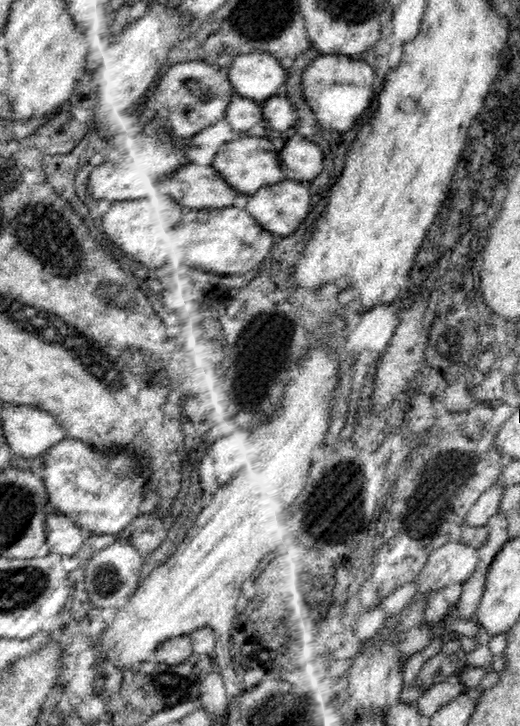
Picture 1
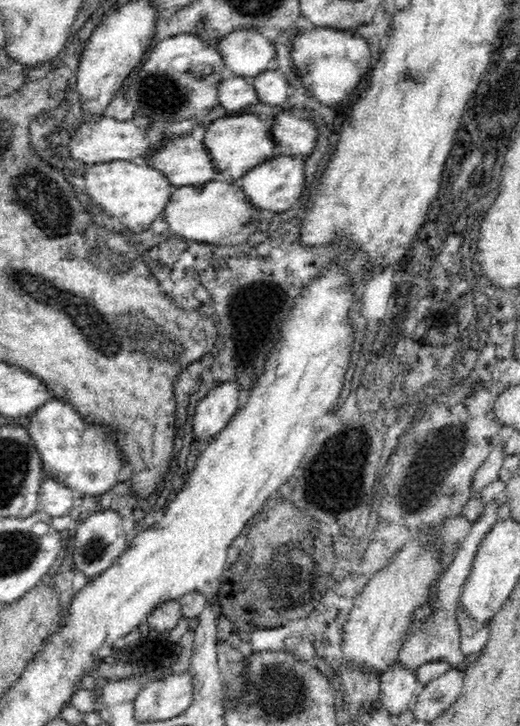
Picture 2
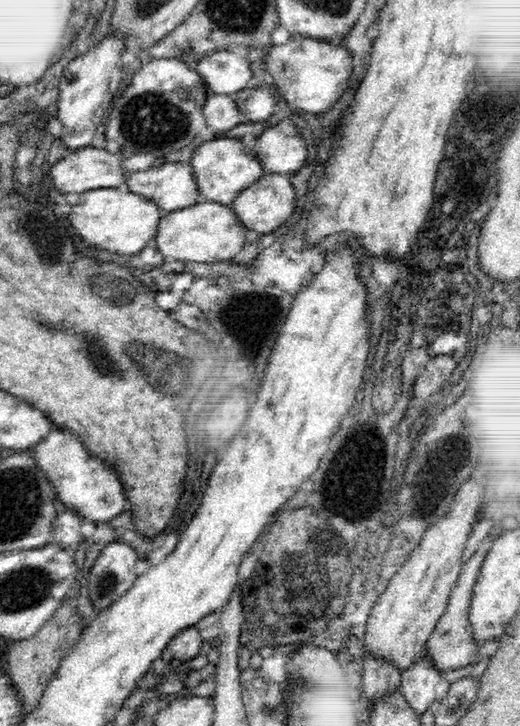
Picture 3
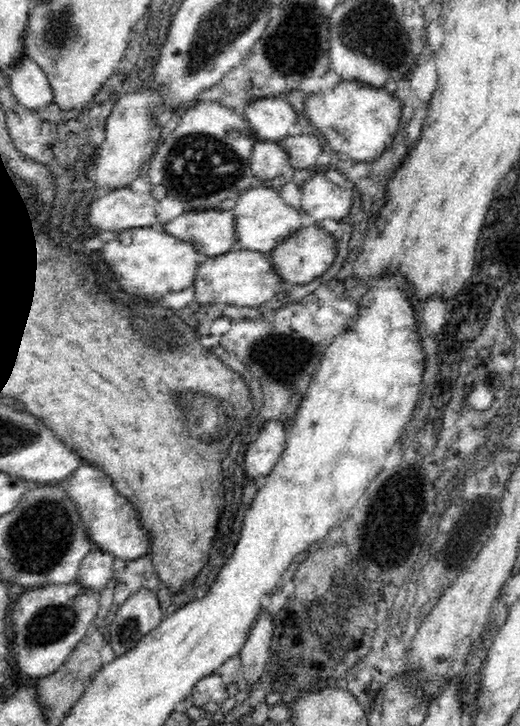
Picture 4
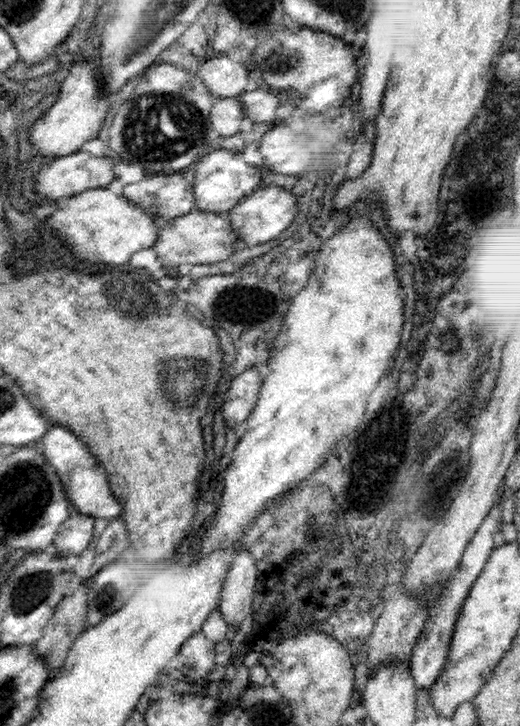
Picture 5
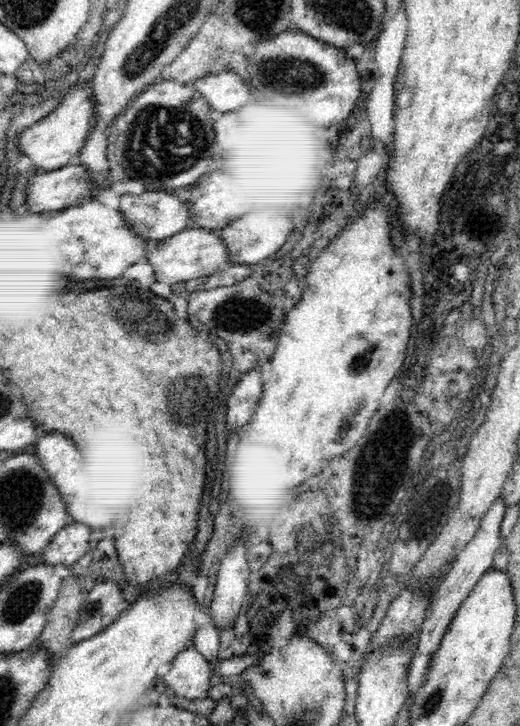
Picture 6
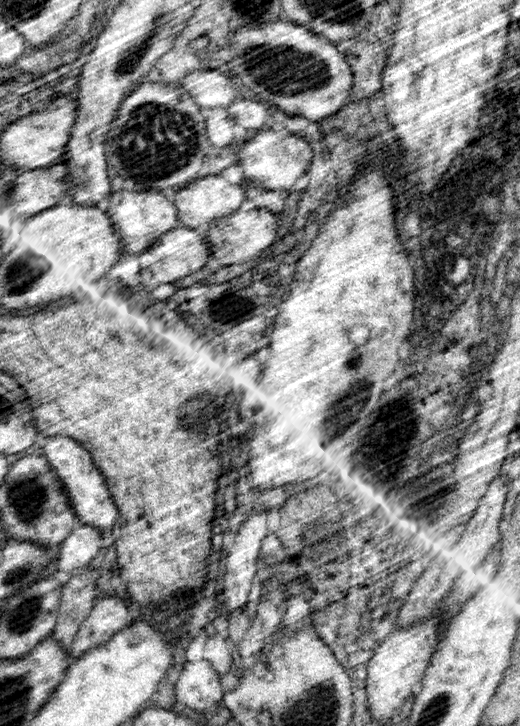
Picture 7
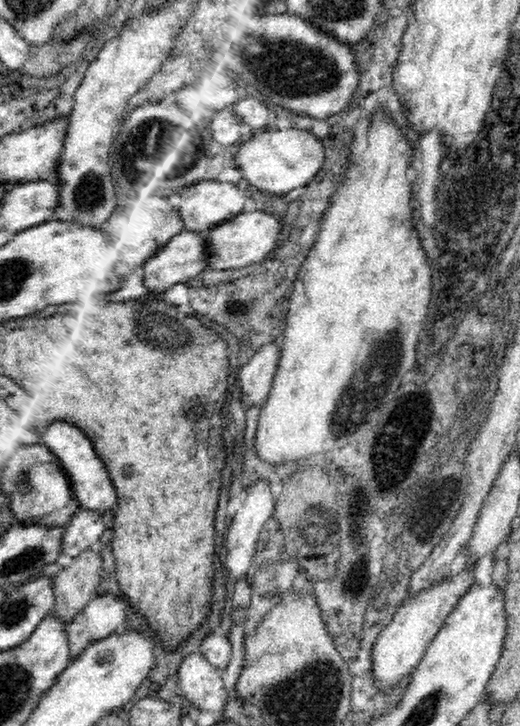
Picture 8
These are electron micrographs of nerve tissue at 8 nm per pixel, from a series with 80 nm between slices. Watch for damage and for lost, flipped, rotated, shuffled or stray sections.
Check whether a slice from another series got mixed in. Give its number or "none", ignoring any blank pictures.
none

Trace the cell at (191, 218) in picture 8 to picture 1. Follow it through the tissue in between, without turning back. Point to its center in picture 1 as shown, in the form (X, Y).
(251, 163)

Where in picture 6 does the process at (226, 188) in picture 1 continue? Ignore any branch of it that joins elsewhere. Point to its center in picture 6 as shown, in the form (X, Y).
(156, 215)

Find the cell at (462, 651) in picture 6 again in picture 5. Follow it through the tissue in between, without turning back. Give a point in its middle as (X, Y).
(485, 631)

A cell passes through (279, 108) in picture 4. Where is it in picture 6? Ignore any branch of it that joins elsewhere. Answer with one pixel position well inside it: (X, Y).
(225, 93)

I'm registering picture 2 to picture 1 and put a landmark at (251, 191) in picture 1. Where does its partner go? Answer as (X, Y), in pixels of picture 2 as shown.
(246, 165)

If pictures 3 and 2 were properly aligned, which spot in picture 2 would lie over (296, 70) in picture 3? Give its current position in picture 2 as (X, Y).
(310, 55)

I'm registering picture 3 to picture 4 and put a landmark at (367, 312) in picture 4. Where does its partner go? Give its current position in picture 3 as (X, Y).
(326, 261)

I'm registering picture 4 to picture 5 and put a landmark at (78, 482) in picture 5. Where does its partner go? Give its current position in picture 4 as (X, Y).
(102, 520)

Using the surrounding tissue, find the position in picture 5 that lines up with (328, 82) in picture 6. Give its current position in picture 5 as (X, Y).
(321, 66)

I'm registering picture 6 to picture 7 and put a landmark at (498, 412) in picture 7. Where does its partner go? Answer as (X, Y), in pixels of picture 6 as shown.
(504, 417)

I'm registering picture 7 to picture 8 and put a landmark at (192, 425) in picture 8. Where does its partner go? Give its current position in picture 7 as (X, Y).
(195, 436)

